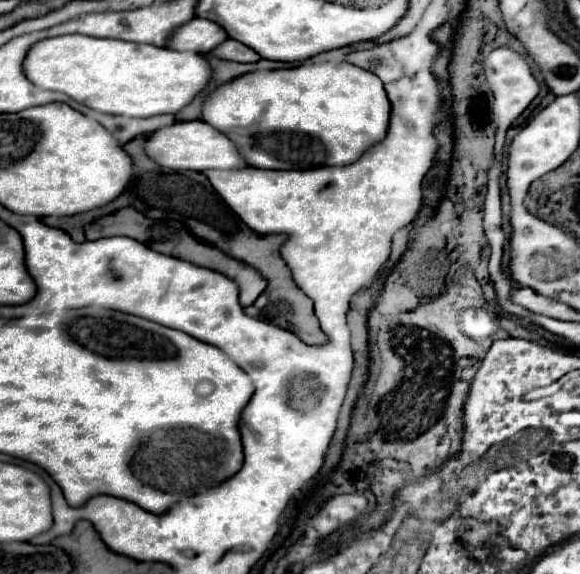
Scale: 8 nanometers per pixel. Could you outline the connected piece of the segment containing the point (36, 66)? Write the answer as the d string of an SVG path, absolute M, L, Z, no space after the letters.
M56 36L30 46L24 58L24 76L44 90L62 92L68 98L104 112L134 118L176 114L208 84L210 66L200 54L184 54L150 44L92 36Z

